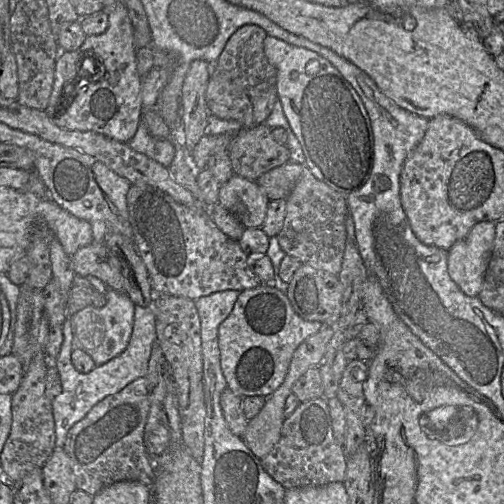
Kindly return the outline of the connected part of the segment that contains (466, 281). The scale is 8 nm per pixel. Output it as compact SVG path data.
M481 221L449 250L447 270L459 289L469 297L480 293L492 254L496 222Z

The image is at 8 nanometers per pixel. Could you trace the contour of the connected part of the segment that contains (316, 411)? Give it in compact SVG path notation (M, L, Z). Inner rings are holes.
M322 397L301 402L294 412L284 419L279 441L270 453L260 460L265 471L286 489L344 482L347 456L343 446L339 445L334 438L327 400Z

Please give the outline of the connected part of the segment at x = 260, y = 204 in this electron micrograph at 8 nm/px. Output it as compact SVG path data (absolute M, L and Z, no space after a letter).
M233 175L221 185L218 204L228 210L245 228L263 225L270 199L254 180Z

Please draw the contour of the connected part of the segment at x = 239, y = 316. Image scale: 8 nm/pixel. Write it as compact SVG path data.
M261 284L240 291L233 310L218 328L221 369L228 387L241 397L269 397L284 381L296 348L323 327L321 322L307 321L300 317L293 309L286 293L274 286Z

